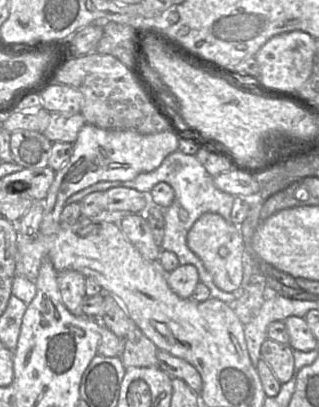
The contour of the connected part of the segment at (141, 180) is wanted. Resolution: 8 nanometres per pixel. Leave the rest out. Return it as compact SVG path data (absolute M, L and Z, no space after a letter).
M177 150L169 154L163 160L161 165L153 171L141 173L129 181L97 182L70 196L67 203L81 202L82 199L90 193L95 191L106 191L114 187L132 188L148 194L153 187L160 182L170 184L175 192L172 204L164 209L165 234L160 247L162 250L168 250L175 253L180 264L191 264L195 266L199 274L200 282L209 288L211 298L219 299L227 304L234 302L240 296L243 288L241 287L233 292L225 292L218 288L201 259L189 248L187 244L187 234L199 217L204 213L212 212L218 213L230 221L230 214L236 200L236 196L217 188L213 182L213 177L207 172L195 155L184 154Z

